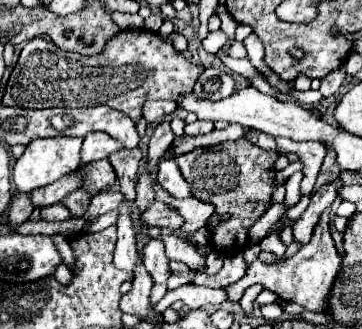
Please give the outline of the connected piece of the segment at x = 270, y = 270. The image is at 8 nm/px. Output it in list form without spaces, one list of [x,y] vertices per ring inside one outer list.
[[[330,209],[322,213],[310,243],[306,243],[296,255],[292,255],[284,263],[266,265],[262,261],[254,261],[248,267],[248,273],[246,273],[244,279],[240,279],[234,285],[226,287],[228,301],[240,301],[242,293],[246,291],[246,287],[250,287],[254,283],[262,283],[266,289],[274,291],[280,299],[284,299],[288,303],[298,303],[298,305],[306,307],[308,311],[320,311],[320,313],[330,311],[330,303],[328,301],[330,301],[330,295],[332,295],[332,285],[336,283],[336,277],[340,273],[342,257],[336,251],[334,239],[332,239],[330,229],[328,229],[328,213],[330,213]]]

